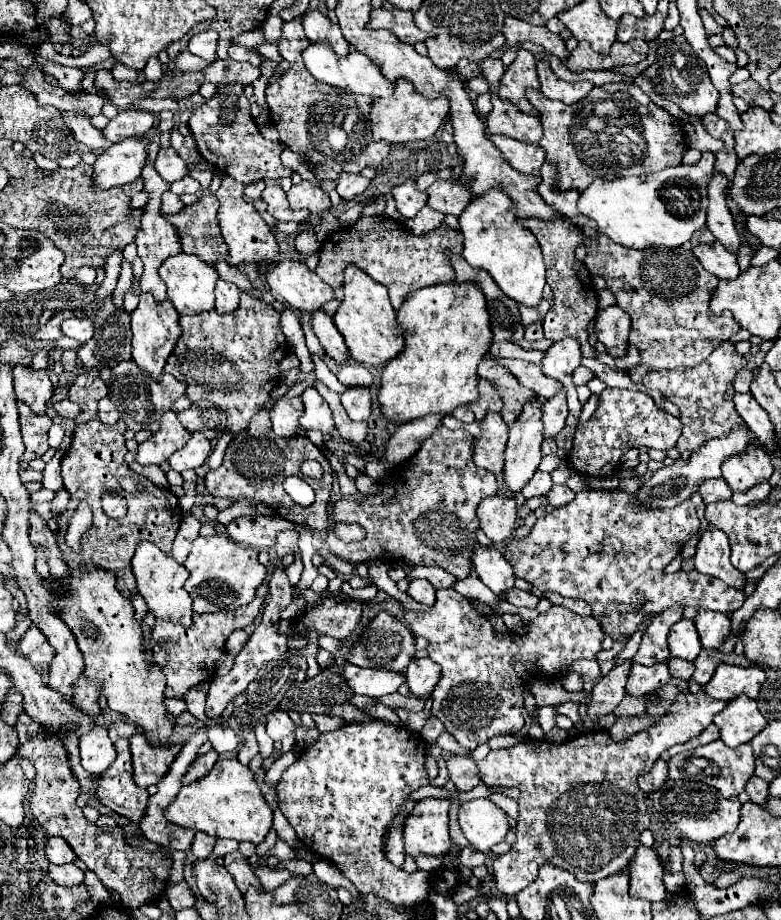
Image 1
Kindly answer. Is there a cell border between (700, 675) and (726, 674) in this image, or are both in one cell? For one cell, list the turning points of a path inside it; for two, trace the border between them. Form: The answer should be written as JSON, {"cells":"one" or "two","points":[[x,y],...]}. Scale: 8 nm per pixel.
{"cells":"two","points":[[703,687],[713,678],[717,667],[723,663],[746,668],[757,665]]}

